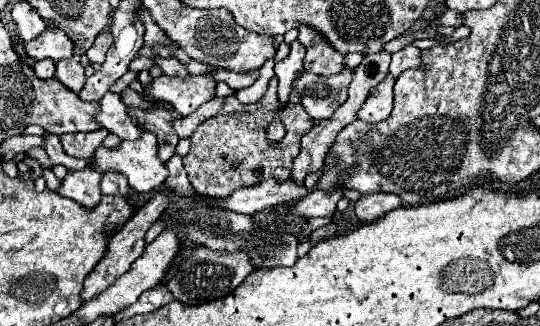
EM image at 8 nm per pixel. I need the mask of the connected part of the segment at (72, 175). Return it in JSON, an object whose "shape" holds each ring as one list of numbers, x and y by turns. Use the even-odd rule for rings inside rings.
{"shape":[[85,166,83,170,67,172,67,176,61,180,57,194,71,198,85,208,95,208,95,204,101,200,99,180,101,172,95,170,93,166]]}

